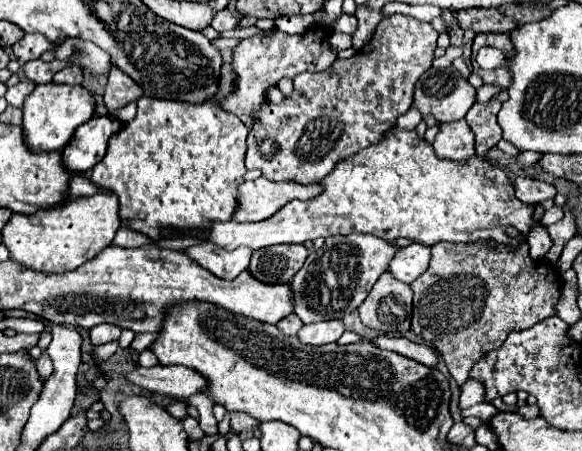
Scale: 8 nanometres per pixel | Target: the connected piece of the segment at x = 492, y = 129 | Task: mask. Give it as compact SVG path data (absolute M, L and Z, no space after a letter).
M491 100L485 104L477 102L465 116L469 128L475 134L475 154L479 156L485 156L485 152L501 140L501 128L495 124L499 110L499 100Z

